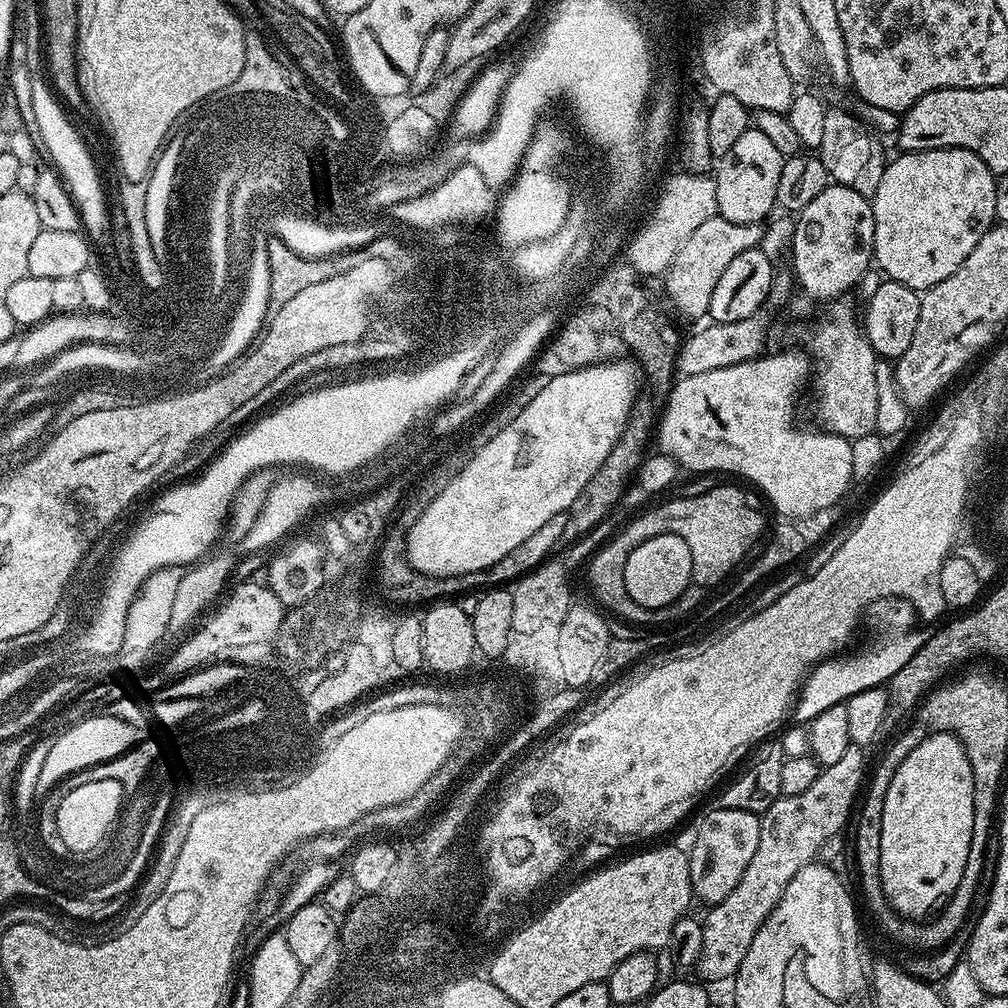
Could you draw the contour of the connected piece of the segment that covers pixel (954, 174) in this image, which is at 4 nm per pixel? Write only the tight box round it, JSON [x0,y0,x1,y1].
[870,148,998,290]

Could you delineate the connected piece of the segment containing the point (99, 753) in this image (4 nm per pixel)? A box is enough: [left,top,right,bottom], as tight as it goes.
[37,714,148,796]

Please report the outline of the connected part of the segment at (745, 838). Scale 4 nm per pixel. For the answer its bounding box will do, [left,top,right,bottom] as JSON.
[688,808,760,906]

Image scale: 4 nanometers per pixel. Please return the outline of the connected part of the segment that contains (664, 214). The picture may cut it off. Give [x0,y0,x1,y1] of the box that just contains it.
[618,174,717,278]

